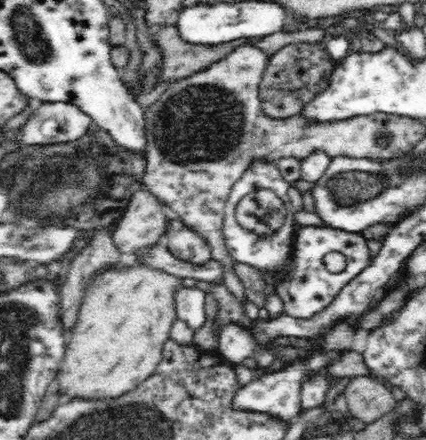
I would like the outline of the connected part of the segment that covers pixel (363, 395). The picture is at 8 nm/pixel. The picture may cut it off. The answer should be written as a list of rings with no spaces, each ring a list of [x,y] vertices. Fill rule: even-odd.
[[[367,373],[352,377],[343,392],[349,412],[366,424],[374,422],[396,406],[389,387]]]

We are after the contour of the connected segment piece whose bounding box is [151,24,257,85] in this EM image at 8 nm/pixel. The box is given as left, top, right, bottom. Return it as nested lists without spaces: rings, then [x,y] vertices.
[[[174,24],[162,26],[151,39],[162,51],[161,73],[156,81],[159,85],[161,81],[173,82],[192,76],[208,68],[216,60],[222,60],[237,46],[254,44],[257,38],[237,38],[213,45],[194,44],[182,39],[178,27]]]

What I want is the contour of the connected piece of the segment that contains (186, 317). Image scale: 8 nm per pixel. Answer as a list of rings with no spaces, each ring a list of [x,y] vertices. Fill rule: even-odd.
[[[182,286],[177,290],[177,318],[188,323],[193,329],[206,322],[206,293],[201,289]]]

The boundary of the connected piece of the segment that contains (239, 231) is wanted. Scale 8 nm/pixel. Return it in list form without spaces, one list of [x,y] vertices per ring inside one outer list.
[[[266,160],[252,166],[233,185],[225,206],[223,235],[233,261],[256,267],[265,276],[286,276],[293,264],[293,245],[296,228],[288,189],[292,184],[282,177],[275,162]]]

